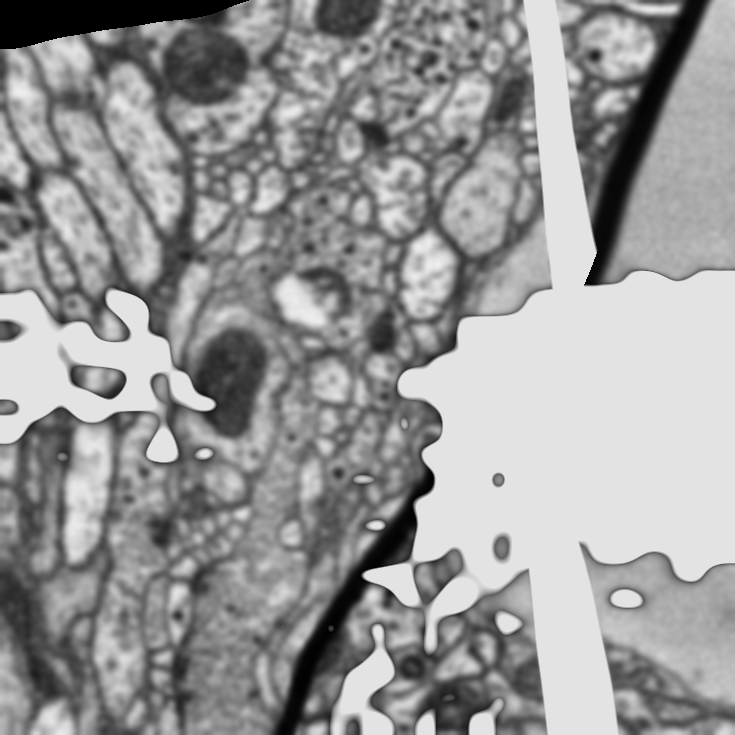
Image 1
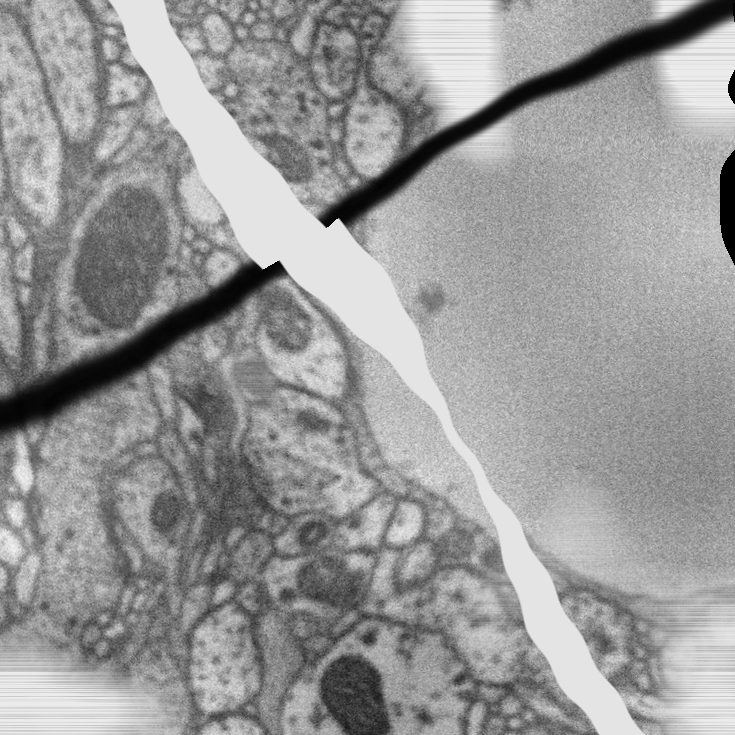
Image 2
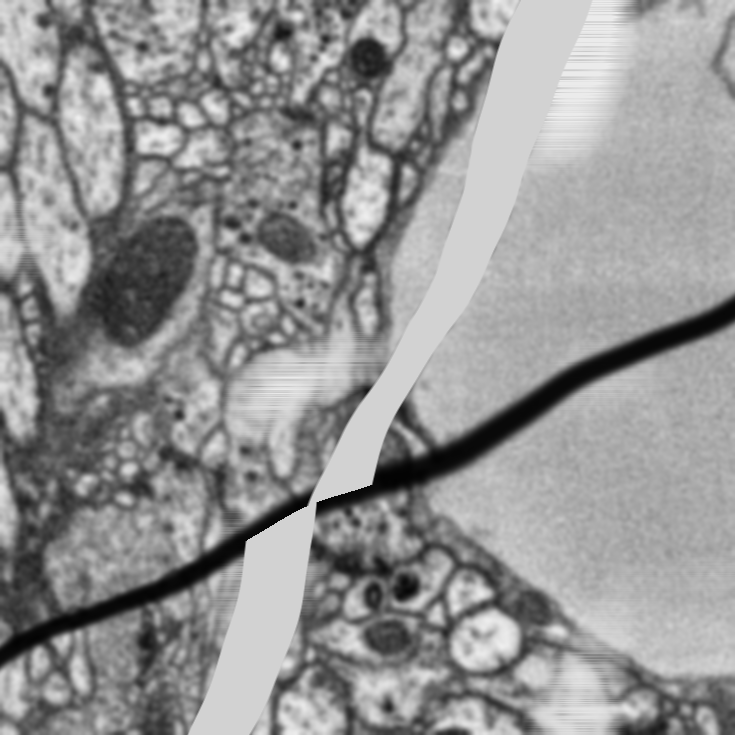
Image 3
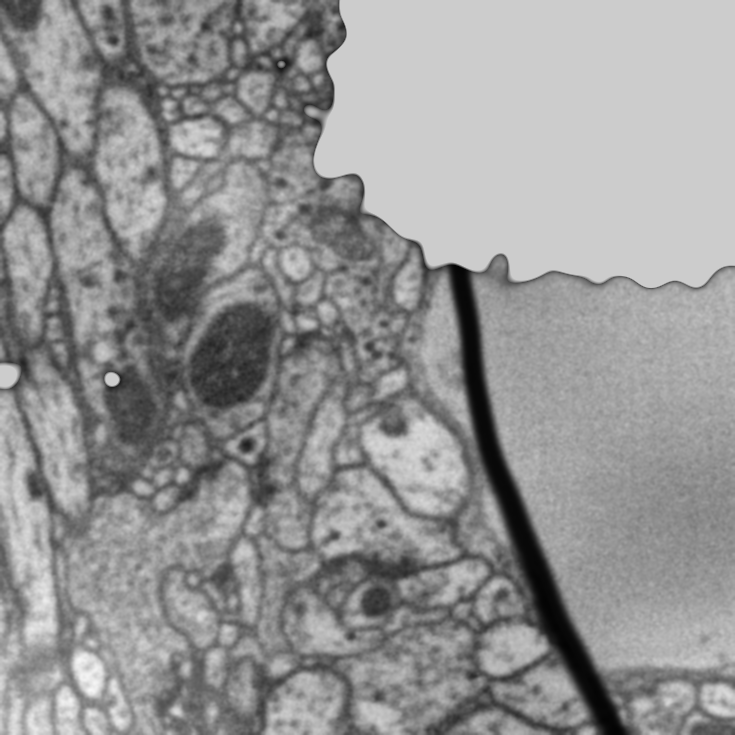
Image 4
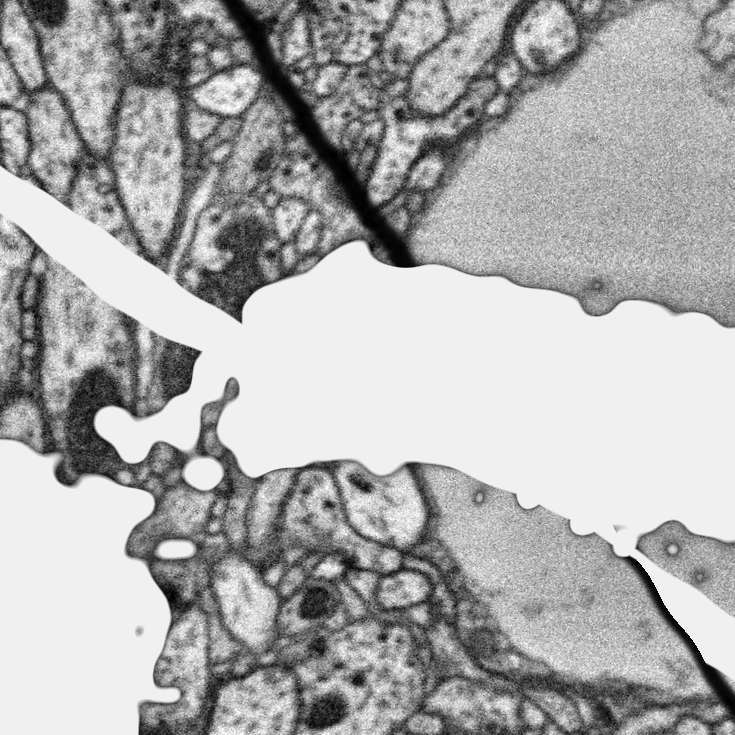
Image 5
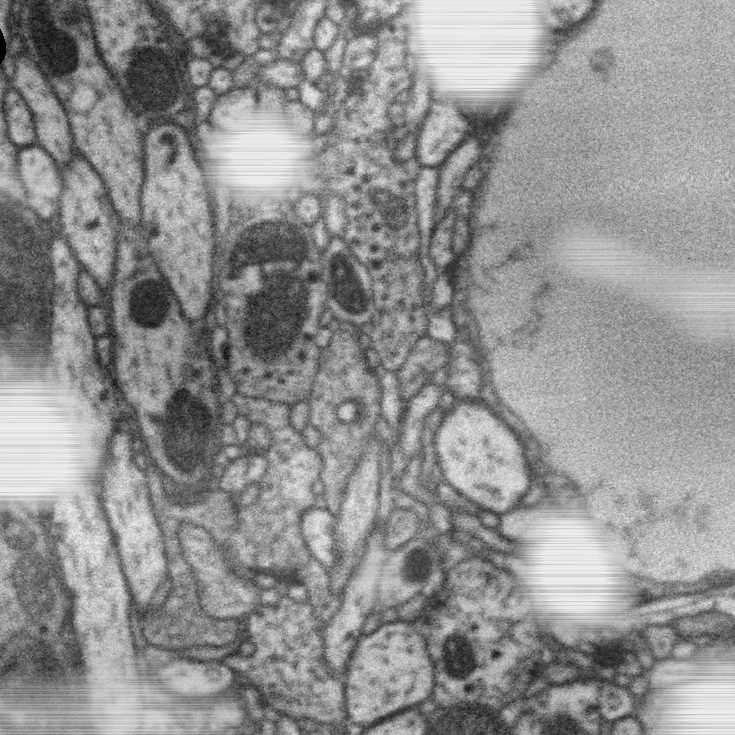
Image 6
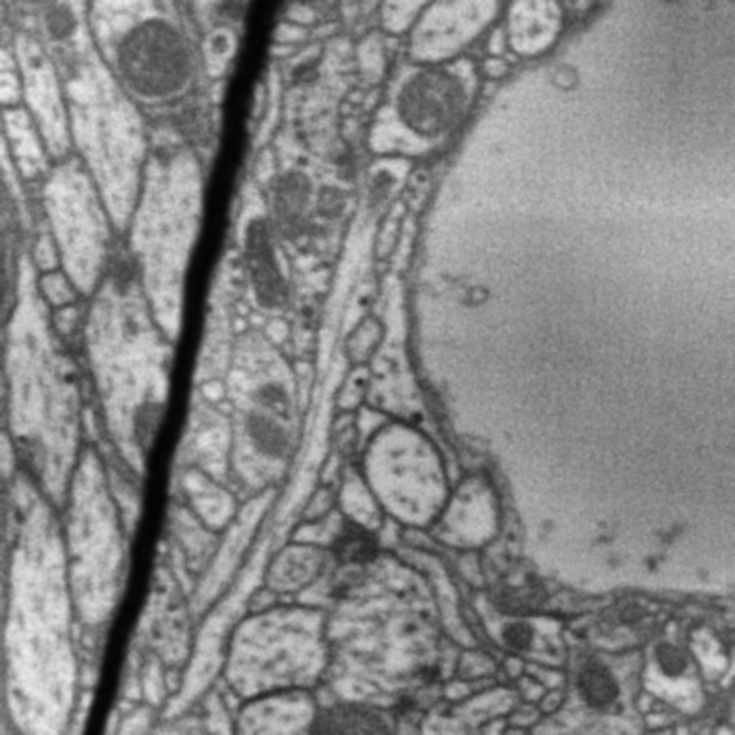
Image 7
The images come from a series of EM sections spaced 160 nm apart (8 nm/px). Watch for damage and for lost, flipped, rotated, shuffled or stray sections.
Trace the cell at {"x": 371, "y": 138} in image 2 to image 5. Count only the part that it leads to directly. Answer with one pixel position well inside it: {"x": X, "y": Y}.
{"x": 407, "y": 135}

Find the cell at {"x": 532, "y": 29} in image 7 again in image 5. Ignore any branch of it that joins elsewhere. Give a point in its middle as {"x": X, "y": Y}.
{"x": 548, "y": 34}

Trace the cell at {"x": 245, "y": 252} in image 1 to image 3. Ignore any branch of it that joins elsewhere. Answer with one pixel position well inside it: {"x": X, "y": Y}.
{"x": 207, "y": 146}

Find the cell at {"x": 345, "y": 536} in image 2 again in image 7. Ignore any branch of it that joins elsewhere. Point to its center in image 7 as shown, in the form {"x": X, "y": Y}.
{"x": 473, "y": 518}

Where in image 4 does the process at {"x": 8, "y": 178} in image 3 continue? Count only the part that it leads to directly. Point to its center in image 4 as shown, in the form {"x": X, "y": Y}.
{"x": 29, "y": 259}

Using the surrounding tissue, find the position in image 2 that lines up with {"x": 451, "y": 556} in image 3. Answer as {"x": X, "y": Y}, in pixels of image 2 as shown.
{"x": 403, "y": 496}

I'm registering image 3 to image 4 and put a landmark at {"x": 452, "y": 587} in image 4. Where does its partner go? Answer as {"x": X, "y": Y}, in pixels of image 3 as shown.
{"x": 425, "y": 577}

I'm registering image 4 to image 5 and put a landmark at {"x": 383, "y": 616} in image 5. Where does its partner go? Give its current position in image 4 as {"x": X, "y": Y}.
{"x": 444, "y": 606}

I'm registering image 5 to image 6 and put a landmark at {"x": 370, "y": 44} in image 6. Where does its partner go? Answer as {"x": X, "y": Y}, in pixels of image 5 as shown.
{"x": 340, "y": 70}

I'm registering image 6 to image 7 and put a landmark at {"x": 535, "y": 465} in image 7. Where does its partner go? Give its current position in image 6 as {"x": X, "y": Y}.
{"x": 613, "y": 451}

